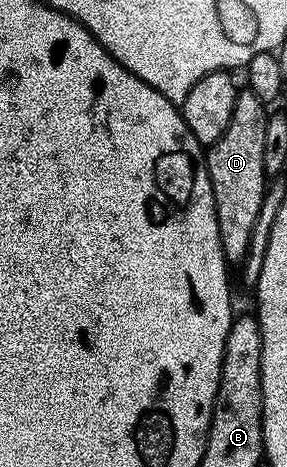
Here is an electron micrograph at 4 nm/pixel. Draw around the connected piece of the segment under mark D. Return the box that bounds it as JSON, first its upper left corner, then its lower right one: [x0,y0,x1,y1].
[205,87,269,267]

